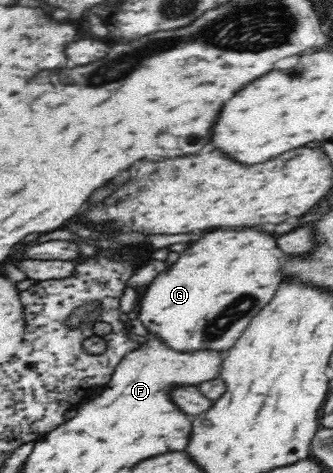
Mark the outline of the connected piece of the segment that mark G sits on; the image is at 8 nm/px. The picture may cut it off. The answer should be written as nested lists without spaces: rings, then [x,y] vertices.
[[[224,226],[206,232],[192,248],[184,250],[180,260],[162,272],[140,300],[139,318],[152,334],[158,334],[176,350],[230,348],[240,338],[252,316],[260,312],[274,296],[282,280],[284,254],[278,250],[276,236],[258,226]]]

